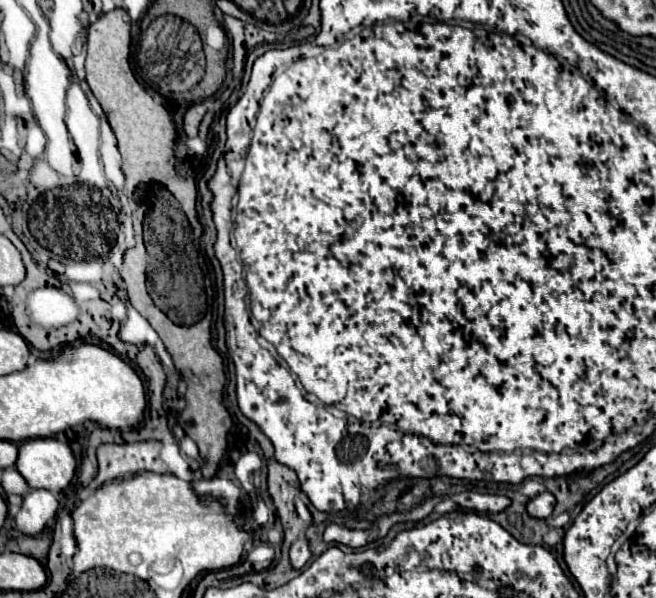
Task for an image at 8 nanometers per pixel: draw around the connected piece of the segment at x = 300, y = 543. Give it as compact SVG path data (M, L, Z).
M299 538L293 546L291 546L291 564L293 568L303 568L307 564L307 560L311 558L311 550L309 550L309 542L305 538Z

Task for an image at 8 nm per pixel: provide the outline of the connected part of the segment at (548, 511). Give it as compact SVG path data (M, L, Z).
M545 490L543 494L539 494L539 496L535 496L535 498L529 500L527 510L529 510L531 516L547 520L553 514L553 506L555 506L555 496Z

